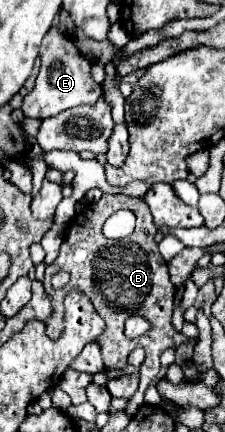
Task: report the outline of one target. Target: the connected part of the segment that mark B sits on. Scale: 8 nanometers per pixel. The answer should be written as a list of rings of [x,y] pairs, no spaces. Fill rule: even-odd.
[[[102,194],[102,198],[98,202],[86,204],[82,208],[82,212],[76,214],[76,218],[72,220],[72,224],[66,230],[58,258],[46,266],[46,276],[44,276],[44,290],[52,302],[52,316],[44,322],[46,334],[50,338],[58,338],[62,332],[64,296],[72,290],[80,290],[92,300],[96,312],[106,322],[106,330],[96,338],[102,346],[102,356],[104,356],[106,368],[124,368],[128,364],[126,360],[134,348],[146,350],[146,360],[140,366],[138,392],[128,400],[128,404],[124,408],[124,412],[128,412],[128,416],[134,416],[136,410],[144,404],[144,390],[156,378],[156,374],[160,370],[160,354],[172,346],[182,346],[186,342],[194,342],[194,344],[198,342],[198,338],[186,338],[180,330],[176,330],[172,326],[176,286],[170,282],[168,264],[160,256],[158,244],[154,242],[156,232],[158,230],[152,224],[152,214],[148,210],[148,204],[142,198],[130,198],[124,194],[116,194],[116,196]],[[120,208],[128,208],[134,212],[136,230],[128,238],[108,240],[102,236],[102,224],[110,214],[114,214]],[[60,270],[66,270],[70,274],[70,282],[62,290],[54,290],[50,286],[50,280]],[[134,314],[140,314],[146,320],[150,320],[154,328],[146,336],[130,340],[124,336],[124,320]]]

